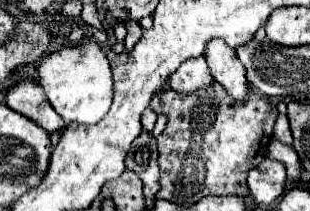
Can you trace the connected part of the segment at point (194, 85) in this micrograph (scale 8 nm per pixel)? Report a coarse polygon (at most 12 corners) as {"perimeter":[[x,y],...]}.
{"perimeter":[[204,56],[184,62],[170,86],[178,94],[194,94],[212,86]]}

